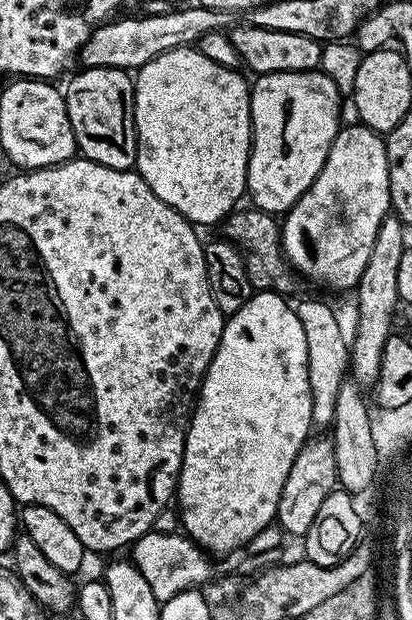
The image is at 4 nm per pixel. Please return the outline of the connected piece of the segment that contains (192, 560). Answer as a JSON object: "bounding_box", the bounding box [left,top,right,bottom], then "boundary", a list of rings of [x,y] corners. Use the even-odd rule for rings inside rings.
{"bounding_box":[131,528,214,603],"boundary":[[[154,528],[144,534],[131,547],[131,560],[143,572],[143,580],[151,584],[151,592],[155,592],[160,603],[171,600],[171,596],[179,596],[184,590],[195,590],[204,587],[214,576],[210,555],[202,550],[192,538],[184,533],[164,534],[160,528]]]}

